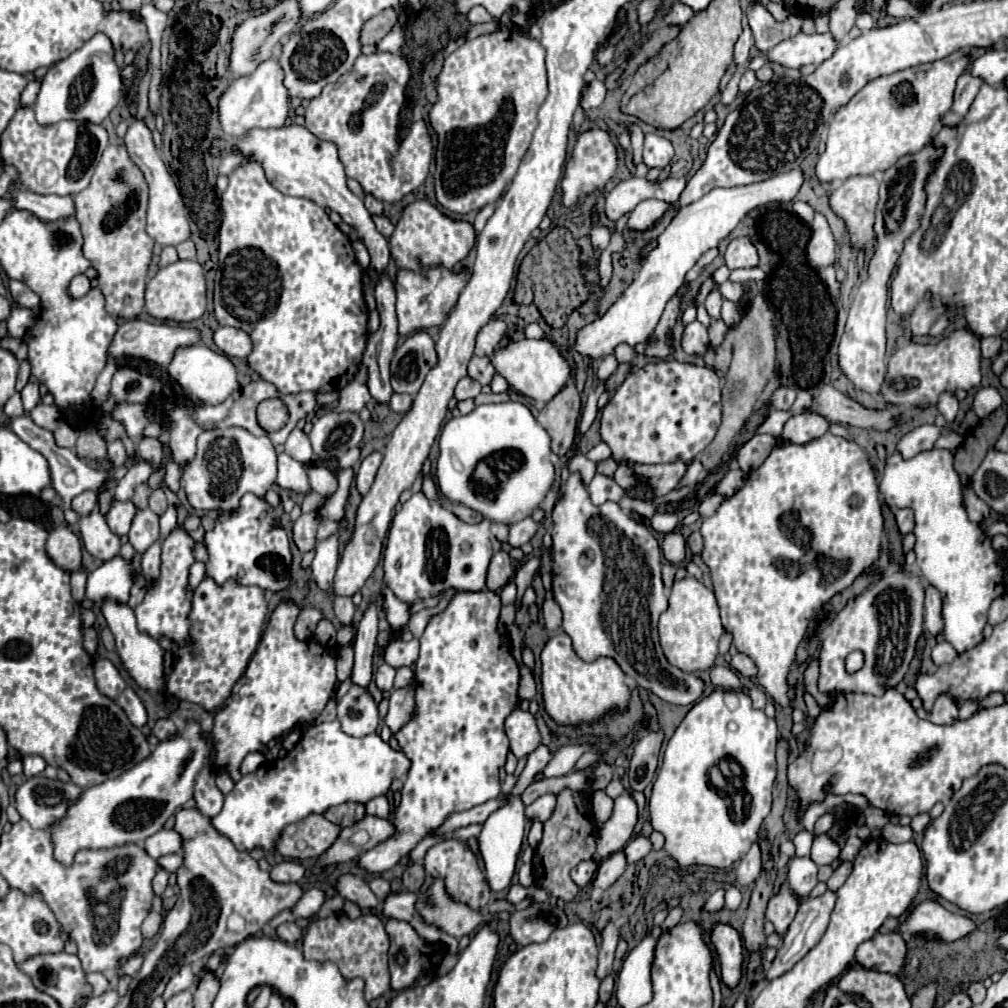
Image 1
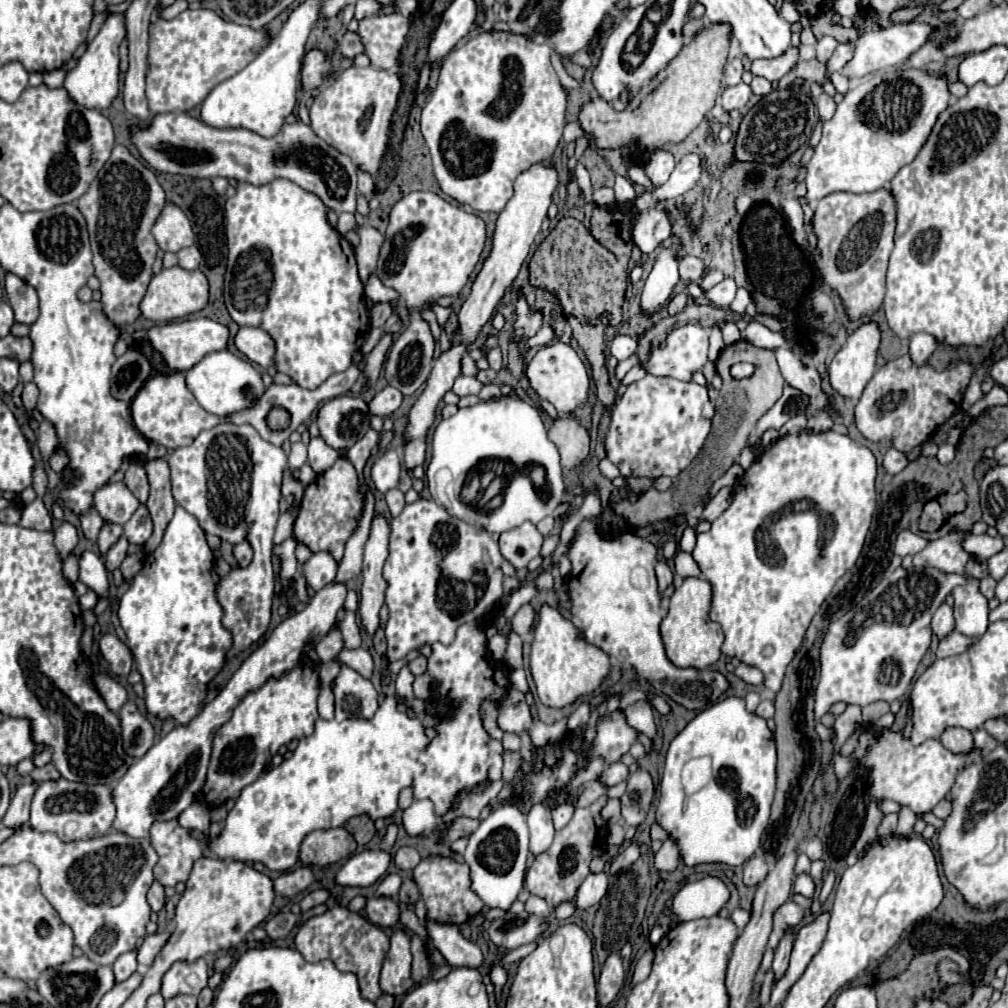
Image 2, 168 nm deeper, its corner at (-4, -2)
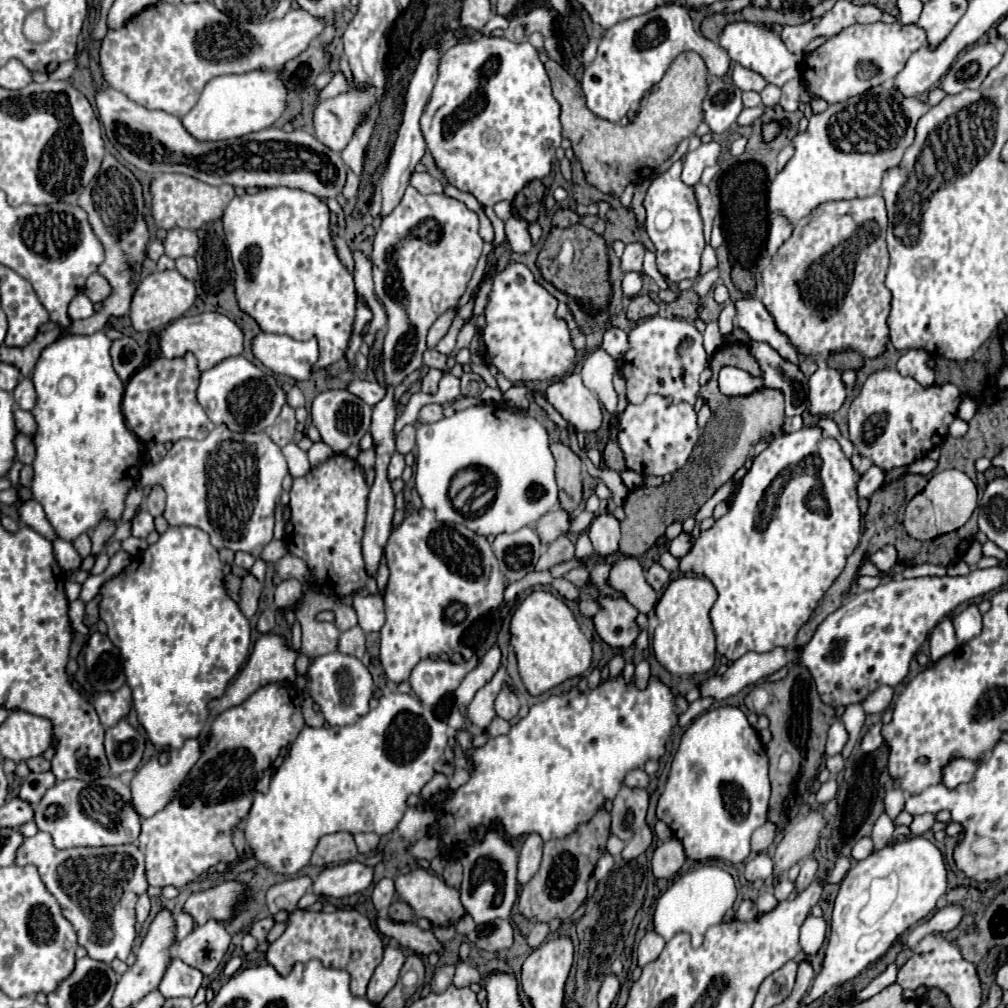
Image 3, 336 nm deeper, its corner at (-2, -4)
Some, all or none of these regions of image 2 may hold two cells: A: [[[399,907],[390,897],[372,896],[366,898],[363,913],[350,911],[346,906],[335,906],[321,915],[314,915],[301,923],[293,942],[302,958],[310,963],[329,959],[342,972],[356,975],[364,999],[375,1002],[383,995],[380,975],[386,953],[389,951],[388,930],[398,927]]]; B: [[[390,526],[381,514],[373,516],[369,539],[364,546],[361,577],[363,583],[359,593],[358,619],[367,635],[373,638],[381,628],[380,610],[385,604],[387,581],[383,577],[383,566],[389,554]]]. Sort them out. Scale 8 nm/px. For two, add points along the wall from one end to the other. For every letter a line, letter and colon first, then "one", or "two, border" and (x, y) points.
A: two, border (363, 912), (370, 921), (388, 929)
B: one

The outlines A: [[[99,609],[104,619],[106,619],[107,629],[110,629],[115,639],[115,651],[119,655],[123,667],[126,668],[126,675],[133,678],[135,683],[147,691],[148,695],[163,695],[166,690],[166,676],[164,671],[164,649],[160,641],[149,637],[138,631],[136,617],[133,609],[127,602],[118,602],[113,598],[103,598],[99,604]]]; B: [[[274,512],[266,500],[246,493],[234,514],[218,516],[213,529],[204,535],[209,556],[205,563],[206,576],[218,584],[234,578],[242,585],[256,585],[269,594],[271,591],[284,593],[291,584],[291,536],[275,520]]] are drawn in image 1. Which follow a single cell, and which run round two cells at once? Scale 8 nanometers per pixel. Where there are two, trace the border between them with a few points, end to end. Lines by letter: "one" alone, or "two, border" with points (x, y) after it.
A: one
B: one

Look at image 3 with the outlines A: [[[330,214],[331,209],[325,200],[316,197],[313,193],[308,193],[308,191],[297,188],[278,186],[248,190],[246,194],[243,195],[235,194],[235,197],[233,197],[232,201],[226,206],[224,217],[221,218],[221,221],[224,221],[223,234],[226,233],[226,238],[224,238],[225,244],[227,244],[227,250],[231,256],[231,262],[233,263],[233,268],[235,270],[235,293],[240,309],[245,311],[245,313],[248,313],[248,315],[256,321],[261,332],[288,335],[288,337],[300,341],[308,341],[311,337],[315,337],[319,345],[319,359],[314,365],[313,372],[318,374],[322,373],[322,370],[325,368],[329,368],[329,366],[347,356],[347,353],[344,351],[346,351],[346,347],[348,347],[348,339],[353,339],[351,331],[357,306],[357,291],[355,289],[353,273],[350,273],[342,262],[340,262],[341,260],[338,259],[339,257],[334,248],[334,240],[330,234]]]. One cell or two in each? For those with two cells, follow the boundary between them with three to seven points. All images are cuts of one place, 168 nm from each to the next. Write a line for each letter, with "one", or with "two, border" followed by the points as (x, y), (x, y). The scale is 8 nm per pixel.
A: one

